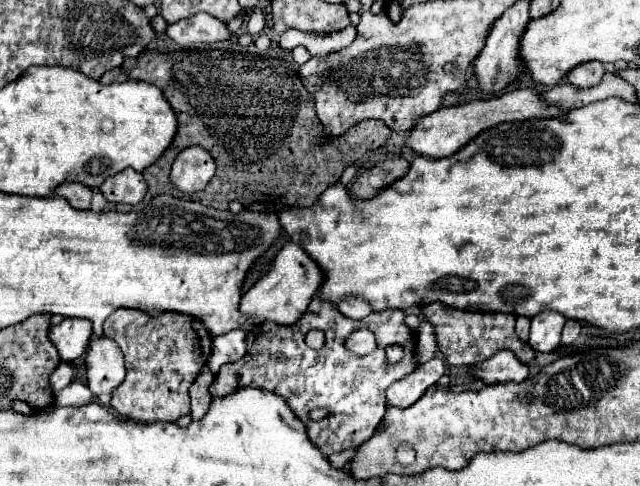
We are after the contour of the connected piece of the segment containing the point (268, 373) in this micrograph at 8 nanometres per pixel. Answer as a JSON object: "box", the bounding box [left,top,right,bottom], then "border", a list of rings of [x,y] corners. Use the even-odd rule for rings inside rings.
{"box":[209,295,419,457],"border":[[[317,295],[311,299],[309,311],[305,311],[297,323],[263,323],[251,331],[253,335],[249,335],[247,355],[237,363],[227,363],[221,367],[209,387],[211,397],[225,397],[247,385],[281,395],[293,413],[303,421],[309,439],[325,457],[353,449],[355,445],[367,441],[383,419],[387,387],[411,375],[413,369],[419,369],[415,331],[407,327],[403,311],[371,313],[361,321],[353,321]],[[359,327],[371,327],[371,333],[377,339],[377,349],[365,357],[349,351],[345,345],[345,339]],[[311,329],[321,329],[325,333],[325,345],[319,351],[305,345],[305,335]],[[397,343],[405,347],[407,357],[389,367],[385,363],[385,347]],[[313,407],[327,407],[329,415],[321,421],[309,421],[309,411]]]}

